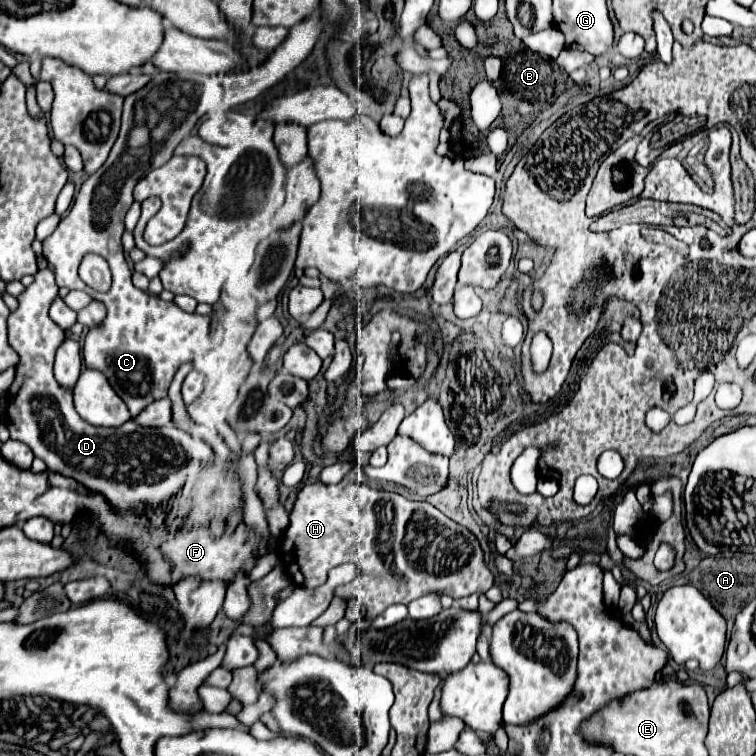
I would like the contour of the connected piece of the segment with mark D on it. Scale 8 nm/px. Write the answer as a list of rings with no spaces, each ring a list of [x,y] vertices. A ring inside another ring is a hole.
[[[50,268],[38,270],[34,278],[36,280],[26,288],[26,292],[18,296],[20,308],[12,312],[8,320],[10,346],[20,354],[16,378],[8,392],[10,438],[28,444],[34,456],[48,464],[50,472],[74,478],[84,488],[102,494],[114,510],[146,516],[146,506],[152,506],[148,512],[154,514],[160,510],[162,522],[166,524],[170,518],[170,500],[176,496],[176,492],[182,492],[186,478],[190,478],[190,470],[184,470],[184,460],[190,458],[186,440],[192,438],[176,426],[144,428],[128,420],[118,428],[102,428],[92,426],[78,416],[72,394],[58,388],[52,370],[56,350],[66,338],[64,330],[58,328],[48,316],[50,304],[58,296],[59,287]]]

